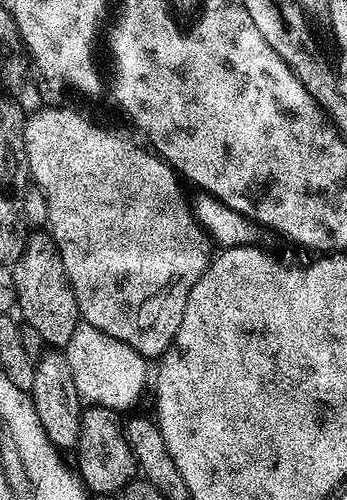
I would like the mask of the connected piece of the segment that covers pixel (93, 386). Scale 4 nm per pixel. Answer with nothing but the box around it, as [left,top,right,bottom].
[65,323,148,411]

